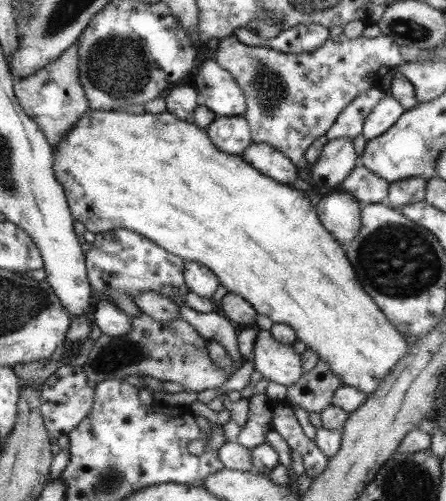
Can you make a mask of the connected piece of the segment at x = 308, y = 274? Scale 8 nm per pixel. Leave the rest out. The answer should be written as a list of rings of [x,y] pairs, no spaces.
[[[88,108],[82,112],[80,118],[68,131],[55,143],[53,147],[52,171],[56,181],[62,186],[71,216],[80,221],[86,231],[90,233],[102,233],[110,229],[129,229],[142,237],[154,242],[160,249],[186,261],[198,261],[207,267],[227,292],[239,295],[250,304],[255,313],[266,316],[272,323],[288,325],[294,331],[296,339],[300,340],[305,349],[316,353],[318,360],[324,361],[330,373],[338,376],[342,386],[352,387],[366,397],[370,397],[384,376],[388,375],[392,368],[402,357],[406,357],[409,345],[384,314],[372,301],[372,298],[362,291],[360,283],[356,281],[354,270],[346,261],[342,246],[321,226],[315,212],[315,206],[308,201],[307,191],[298,190],[291,185],[282,185],[271,177],[258,173],[251,165],[248,165],[241,156],[230,155],[216,149],[208,139],[205,130],[194,126],[192,122],[178,120],[168,112],[159,114],[130,114],[118,110],[91,110]]]

